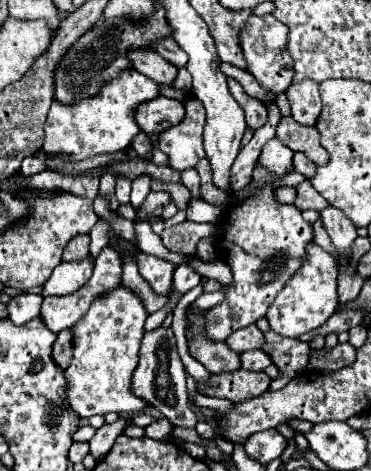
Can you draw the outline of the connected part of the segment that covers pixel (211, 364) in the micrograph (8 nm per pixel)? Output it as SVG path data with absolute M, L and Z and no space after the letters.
M187 312L187 344L189 344L189 354L199 360L211 374L219 372L233 372L241 368L239 364L239 354L233 352L225 342L215 342L203 334L203 314L205 312Z

